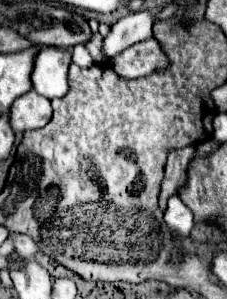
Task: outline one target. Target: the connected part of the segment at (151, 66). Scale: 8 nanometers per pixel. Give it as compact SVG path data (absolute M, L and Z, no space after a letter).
M144 40L134 46L128 46L120 54L112 56L112 68L126 78L138 78L164 70L168 66L166 55L154 40Z

